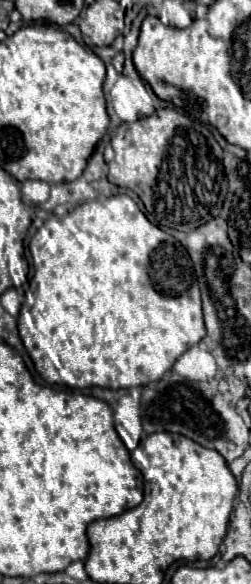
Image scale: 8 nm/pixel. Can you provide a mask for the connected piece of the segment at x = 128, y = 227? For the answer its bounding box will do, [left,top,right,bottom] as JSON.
[17,196,206,388]

